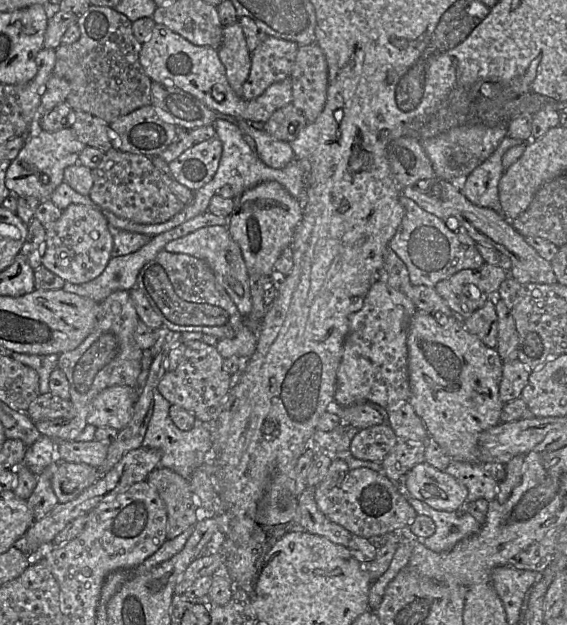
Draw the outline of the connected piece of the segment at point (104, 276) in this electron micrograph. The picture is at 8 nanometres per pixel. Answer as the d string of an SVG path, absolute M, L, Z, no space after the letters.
M206 211L202 214L195 216L194 218L182 223L181 225L174 227L168 231L160 233L157 236L151 238L151 240L143 246L140 250L130 253L124 256L111 257L104 271L95 279L83 283L83 284L73 284L70 282L65 282L63 290L69 293L74 293L81 297L89 298L95 302L101 302L106 299L111 293L118 290L130 291L135 288L137 276L140 270L151 260L153 260L159 252L165 250L165 246L178 238L186 236L189 233L192 233L200 228L208 226L228 226L228 218L224 216L217 216L213 213Z

